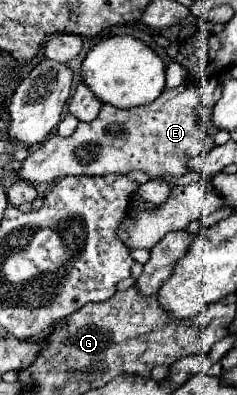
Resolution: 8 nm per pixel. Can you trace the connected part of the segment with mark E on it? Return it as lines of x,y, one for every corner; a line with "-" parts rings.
188,80
178,88
166,88
152,104
136,108
114,108
102,104
100,114
92,122
80,122
68,138
52,134
38,150
34,150
18,170
18,178
26,182
50,182
64,176
106,176
128,174
140,170
150,178
182,178
190,172
188,162
198,154
212,150
214,138
206,132
198,108
202,104
200,84

